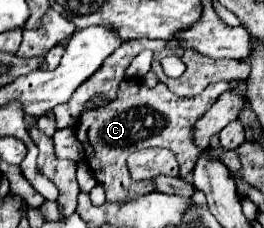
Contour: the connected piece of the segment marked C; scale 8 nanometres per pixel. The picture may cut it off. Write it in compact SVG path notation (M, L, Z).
M126 78L120 84L118 100L98 108L94 112L84 112L76 126L76 138L84 146L84 156L92 168L96 180L106 188L106 200L118 202L118 198L138 198L146 192L154 192L152 180L132 180L128 174L126 158L138 148L168 148L176 154L180 164L180 178L188 176L198 160L198 150L190 142L194 122L216 102L216 98L238 82L218 82L208 86L202 94L192 98L178 98L164 84L154 88L142 86L136 78Z

